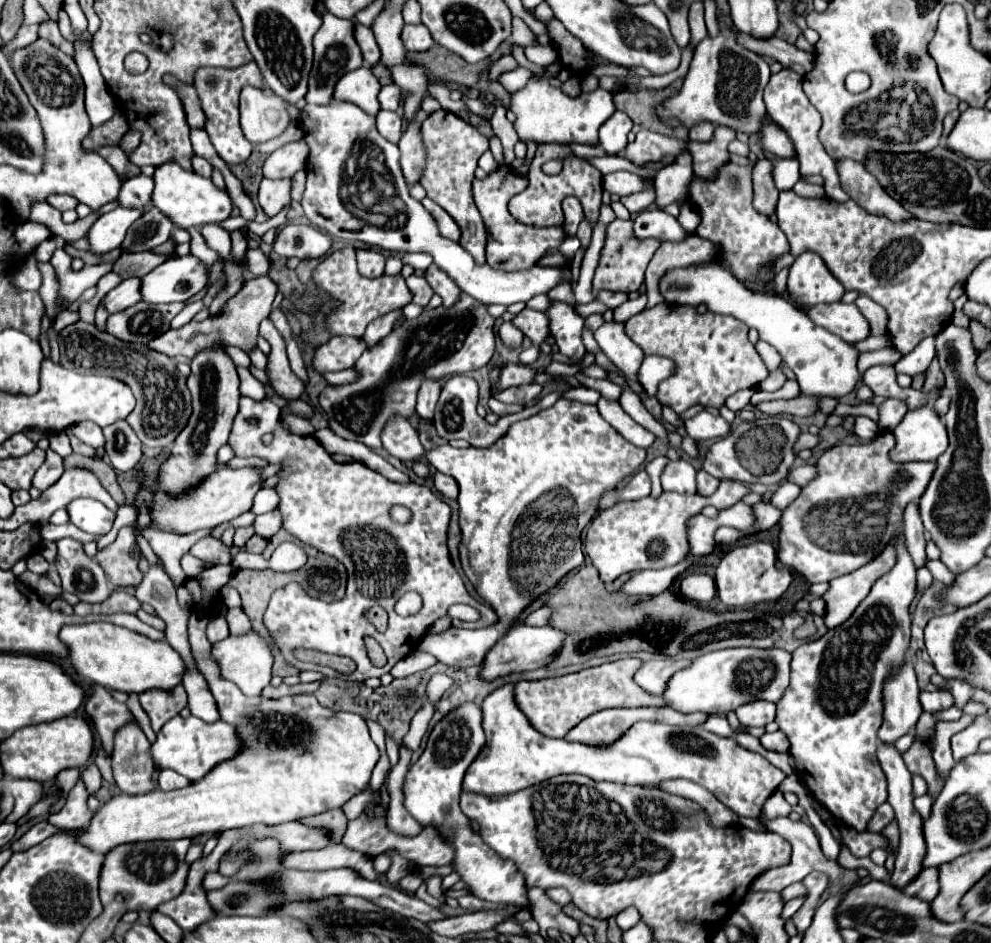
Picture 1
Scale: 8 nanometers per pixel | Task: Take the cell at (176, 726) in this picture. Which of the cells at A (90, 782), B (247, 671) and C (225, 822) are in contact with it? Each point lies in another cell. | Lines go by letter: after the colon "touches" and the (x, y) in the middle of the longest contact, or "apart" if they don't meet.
A: apart
B: apart
C: touches (231, 758)

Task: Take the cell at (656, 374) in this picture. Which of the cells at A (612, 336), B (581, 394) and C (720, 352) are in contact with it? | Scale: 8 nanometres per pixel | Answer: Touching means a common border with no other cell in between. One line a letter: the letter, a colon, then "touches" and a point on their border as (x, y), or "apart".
A: touches (639, 367)
B: apart
C: touches (667, 376)

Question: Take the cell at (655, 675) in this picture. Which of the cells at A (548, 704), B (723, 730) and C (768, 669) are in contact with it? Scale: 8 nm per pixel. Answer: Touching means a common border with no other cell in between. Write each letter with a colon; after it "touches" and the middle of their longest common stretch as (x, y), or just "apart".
A: touches (641, 686)
B: apart
C: touches (674, 675)

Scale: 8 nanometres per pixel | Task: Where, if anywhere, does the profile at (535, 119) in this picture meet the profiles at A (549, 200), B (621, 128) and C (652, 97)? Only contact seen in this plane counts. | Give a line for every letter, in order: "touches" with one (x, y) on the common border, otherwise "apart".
A: touches (553, 142)
B: touches (602, 125)
C: touches (613, 102)

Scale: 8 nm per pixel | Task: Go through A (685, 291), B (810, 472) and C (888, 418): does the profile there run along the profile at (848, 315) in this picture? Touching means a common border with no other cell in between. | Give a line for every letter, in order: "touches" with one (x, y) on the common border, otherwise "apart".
A: touches (825, 328)
B: apart
C: apart

